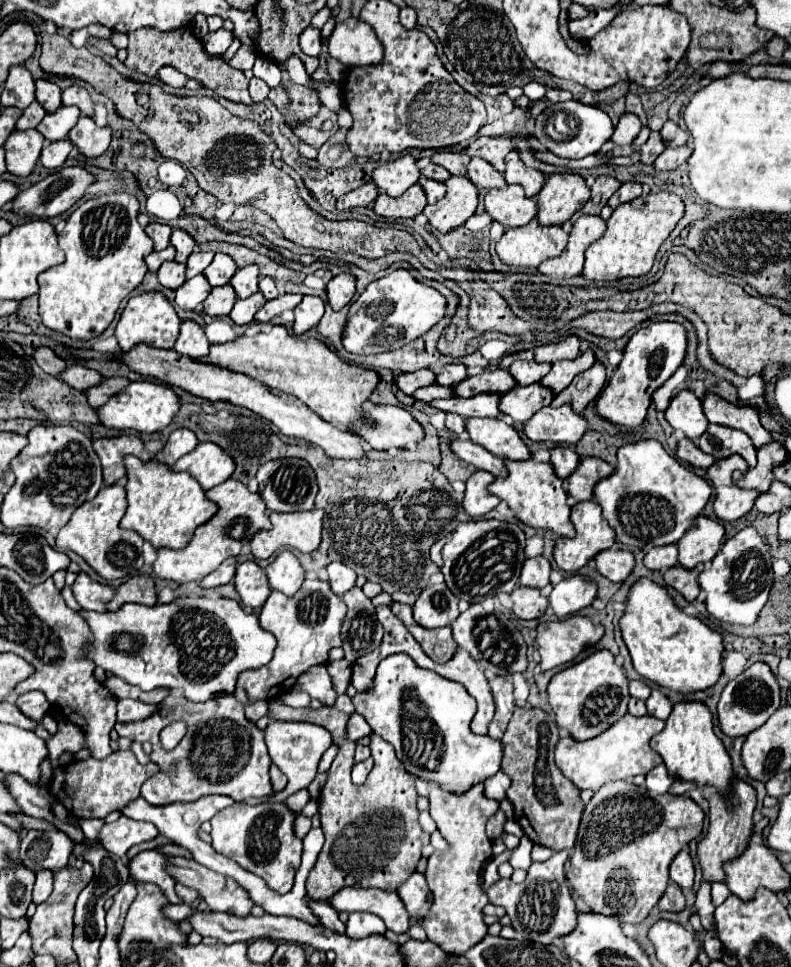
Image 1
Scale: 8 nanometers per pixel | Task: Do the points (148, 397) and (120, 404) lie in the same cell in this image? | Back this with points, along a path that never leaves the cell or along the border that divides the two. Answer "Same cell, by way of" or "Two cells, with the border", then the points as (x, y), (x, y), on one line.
Same cell, by way of (122, 406)

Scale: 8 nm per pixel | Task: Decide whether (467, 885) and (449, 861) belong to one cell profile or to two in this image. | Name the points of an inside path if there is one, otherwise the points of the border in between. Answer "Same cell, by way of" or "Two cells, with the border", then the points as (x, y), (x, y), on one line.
Same cell, by way of (452, 876)

